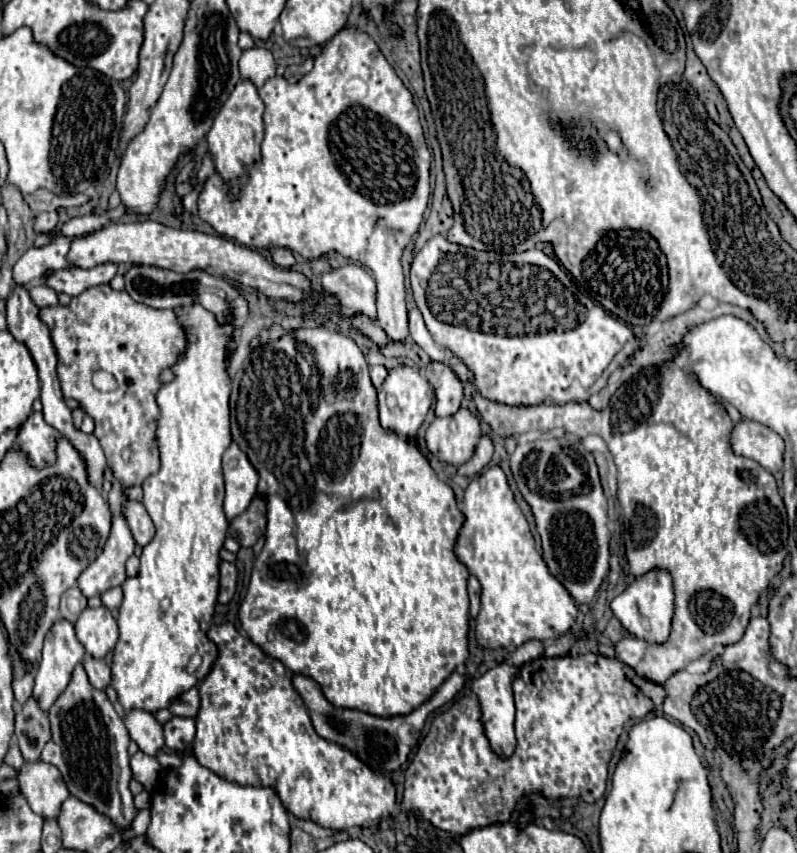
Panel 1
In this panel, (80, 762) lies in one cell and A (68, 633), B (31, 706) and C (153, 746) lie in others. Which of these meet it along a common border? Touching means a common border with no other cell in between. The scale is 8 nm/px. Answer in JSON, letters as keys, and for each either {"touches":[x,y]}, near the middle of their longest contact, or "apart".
{"A":{"touches":[66,686]},"B":{"touches":[50,736]},"C":{"touches":[126,728]}}

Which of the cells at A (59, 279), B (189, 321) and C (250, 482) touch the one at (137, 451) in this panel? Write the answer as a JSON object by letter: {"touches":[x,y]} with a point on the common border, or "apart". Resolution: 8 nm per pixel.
{"A":{"touches":[90,287]},"B":{"touches":[155,435]},"C":"apart"}

